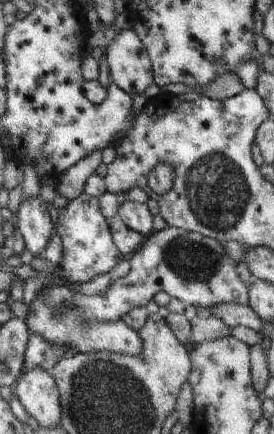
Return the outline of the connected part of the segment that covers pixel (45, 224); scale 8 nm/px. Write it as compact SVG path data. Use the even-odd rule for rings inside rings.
M29 197L20 202L17 216L18 229L24 237L25 248L30 250L34 257L42 253L48 245L54 225L48 214L48 203L37 197Z

